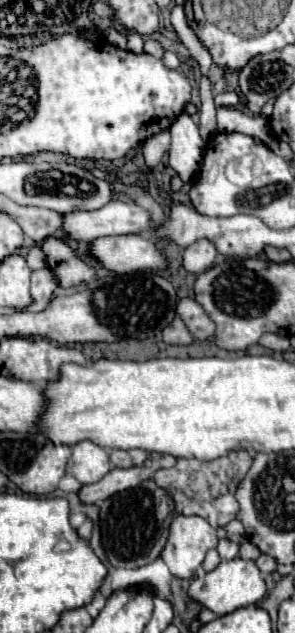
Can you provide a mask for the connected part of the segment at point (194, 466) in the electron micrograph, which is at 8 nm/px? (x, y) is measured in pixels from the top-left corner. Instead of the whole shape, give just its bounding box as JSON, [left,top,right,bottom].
[154,449,252,527]

